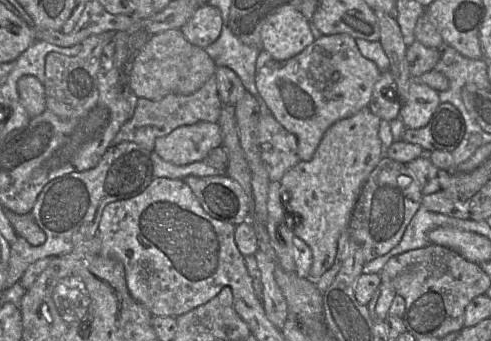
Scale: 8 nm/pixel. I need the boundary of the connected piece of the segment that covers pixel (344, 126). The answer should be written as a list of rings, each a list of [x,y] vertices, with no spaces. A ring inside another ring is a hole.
[[[365,108],[359,113],[355,114],[352,117],[342,119],[340,121],[337,121],[334,123],[324,134],[322,137],[320,144],[318,145],[318,148],[316,149],[316,152],[313,156],[313,158],[308,161],[300,161],[298,164],[296,164],[294,167],[289,169],[281,178],[281,193],[284,194],[284,207],[286,207],[286,210],[284,210],[284,217],[287,218],[287,216],[290,216],[289,222],[294,223],[295,232],[293,233],[295,237],[298,237],[299,239],[303,240],[311,249],[312,256],[313,256],[313,262],[310,269],[310,274],[308,280],[315,282],[317,284],[317,281],[320,279],[320,277],[333,265],[335,261],[335,257],[337,254],[337,248],[338,248],[338,239],[341,235],[341,233],[349,228],[350,219],[352,216],[352,212],[354,210],[354,207],[356,205],[356,202],[359,198],[361,189],[368,179],[370,173],[375,169],[375,167],[378,165],[380,160],[383,156],[386,156],[385,154],[385,148],[382,145],[380,138],[379,138],[379,126],[380,126],[381,119],[377,116],[375,116],[369,108]]]

